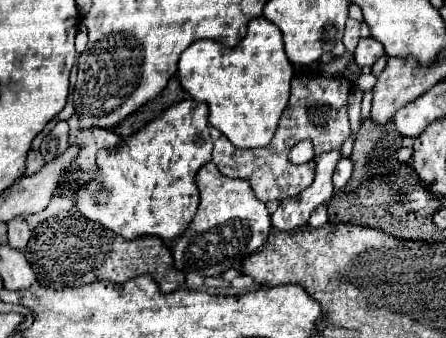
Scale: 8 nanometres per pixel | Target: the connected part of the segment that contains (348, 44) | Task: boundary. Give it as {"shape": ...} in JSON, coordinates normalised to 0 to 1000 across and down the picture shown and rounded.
{"shape":[[[783,53],[783,59],[778,59],[774,101],[769,101],[769,130],[774,130],[774,142],[778,142],[783,154],[791,154],[796,136],[800,136],[800,124],[805,124],[805,65]]]}

